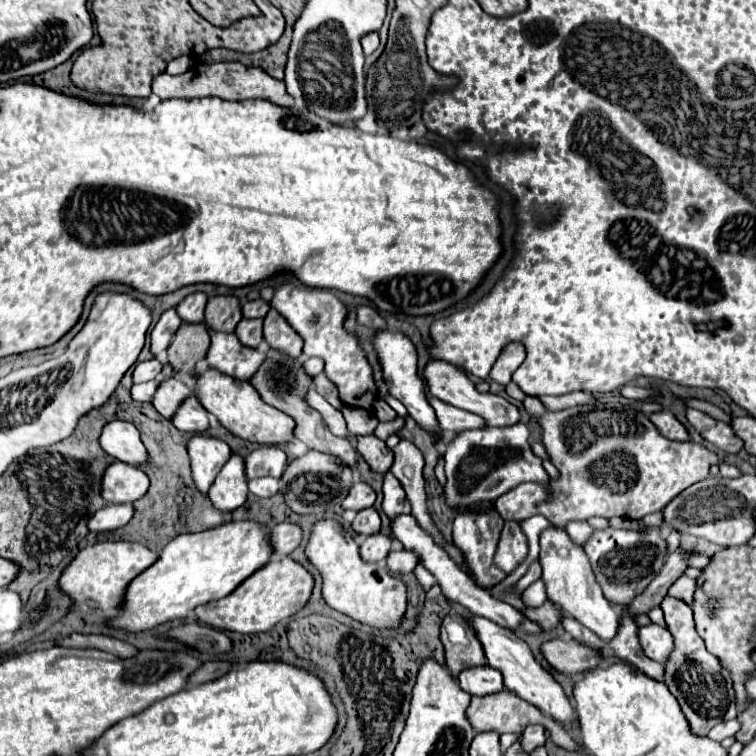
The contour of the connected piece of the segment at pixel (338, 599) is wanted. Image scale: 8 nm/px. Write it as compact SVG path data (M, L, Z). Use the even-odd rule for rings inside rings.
M320 520L312 528L312 536L306 546L308 560L322 574L322 596L326 604L352 620L372 628L398 628L406 612L406 586L380 564L368 564L358 554L358 544L344 532L336 520Z

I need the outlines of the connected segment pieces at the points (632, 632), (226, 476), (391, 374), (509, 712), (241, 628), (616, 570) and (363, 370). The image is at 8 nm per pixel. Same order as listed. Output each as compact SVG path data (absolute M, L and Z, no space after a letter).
M624 616L624 618L620 620L620 628L618 628L616 638L610 642L610 648L614 650L614 654L616 654L620 660L636 666L640 672L644 672L644 674L650 676L650 678L662 680L664 666L658 664L658 662L652 662L652 660L642 652L642 648L640 648L640 644L638 644L636 628L638 628L638 626L634 624L634 620L632 620L630 616Z
M232 454L232 458L226 462L218 478L214 480L208 496L216 510L234 512L246 502L246 494L248 494L248 484L244 476L244 460L242 456Z
M380 330L376 332L376 340L374 340L374 348L378 352L380 364L382 364L382 372L384 372L384 380L388 384L388 390L394 398L398 398L406 408L410 418L414 418L418 422L418 426L422 430L426 430L432 438L434 444L440 444L442 440L442 430L438 426L434 408L430 406L430 402L426 400L426 390L424 390L424 382L420 380L418 372L416 372L416 350L414 344L410 342L408 336L404 336L402 332L392 332L392 330Z
M498 692L498 694L488 694L488 696L472 698L472 702L470 702L468 710L466 710L466 716L468 716L468 720L470 720L470 724L472 724L472 728L476 732L496 732L496 734L516 732L516 734L520 734L530 724L542 724L546 730L550 730L550 738L552 738L554 744L558 744L558 746L562 746L566 750L576 750L578 748L576 742L570 738L570 734L564 730L562 724L558 724L552 716L542 714L536 706L528 704L526 700L522 700L518 696L512 696L508 692Z
M290 556L272 558L264 568L256 570L248 580L244 580L232 594L220 598L216 602L208 602L196 608L200 622L210 624L220 630L236 628L230 632L240 634L256 634L272 630L280 620L298 614L310 600L314 588L312 574Z
M640 524L640 530L598 530L586 542L584 552L590 558L596 580L604 596L618 604L630 604L634 596L644 592L652 578L662 570L668 556L668 544L656 526Z
M288 282L276 290L272 308L278 310L286 318L286 322L300 334L300 338L304 340L304 354L324 360L324 374L338 388L340 400L346 406L372 412L372 404L376 400L372 366L360 346L360 338L344 330L344 318L348 318L346 304L340 302L330 290L306 288L302 284Z

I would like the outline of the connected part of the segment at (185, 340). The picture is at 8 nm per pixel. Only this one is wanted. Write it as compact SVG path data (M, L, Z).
M182 324L174 336L174 342L168 346L168 364L172 366L174 372L184 372L188 376L196 376L194 366L196 366L196 362L204 360L208 346L210 346L210 332L204 324Z

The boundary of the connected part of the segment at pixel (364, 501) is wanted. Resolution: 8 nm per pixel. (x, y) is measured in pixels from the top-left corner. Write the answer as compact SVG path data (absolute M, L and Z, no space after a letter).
M356 480L356 482L352 484L352 488L350 488L348 496L344 498L342 508L344 508L344 510L356 510L356 512L358 512L358 510L370 508L370 506L374 504L374 500L376 500L374 490L372 490L366 482Z

